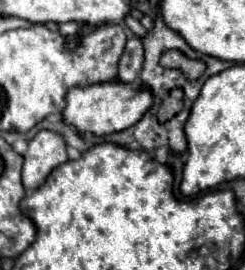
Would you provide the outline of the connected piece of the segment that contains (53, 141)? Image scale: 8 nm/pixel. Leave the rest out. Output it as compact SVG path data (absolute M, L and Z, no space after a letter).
M39 131L23 155L23 187L27 191L41 187L49 171L67 161L67 145L61 135L53 131Z

